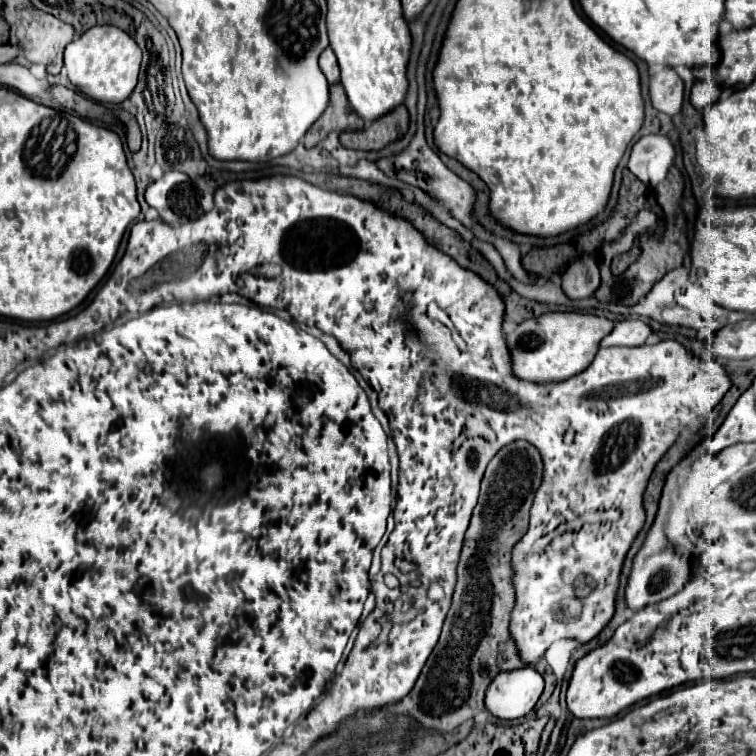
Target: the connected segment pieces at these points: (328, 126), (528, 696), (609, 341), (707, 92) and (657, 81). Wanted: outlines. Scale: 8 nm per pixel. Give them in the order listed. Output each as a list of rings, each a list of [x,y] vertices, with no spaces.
[[[340,83],[330,87],[330,105],[320,117],[320,121],[314,123],[314,127],[306,133],[304,145],[306,149],[316,147],[326,139],[332,131],[360,131],[364,127],[364,121],[354,113],[354,109],[348,103],[348,97],[344,93],[344,87]]]
[[[532,667],[500,673],[486,691],[486,707],[498,719],[518,719],[534,709],[542,689],[544,679]]]
[[[638,319],[620,321],[614,325],[612,333],[600,341],[600,347],[640,347],[650,333],[650,327]]]
[[[696,81],[692,87],[692,93],[690,93],[690,103],[696,109],[704,109],[706,105],[718,101],[720,93],[722,93],[722,89],[718,85],[714,85],[712,81]]]
[[[658,67],[650,73],[650,99],[654,109],[674,117],[682,111],[684,83],[670,67]]]

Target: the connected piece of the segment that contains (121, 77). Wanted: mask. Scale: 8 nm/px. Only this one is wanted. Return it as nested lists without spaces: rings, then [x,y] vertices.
[[[96,25],[66,47],[64,65],[72,85],[90,99],[100,103],[122,103],[136,87],[140,57],[140,49],[128,33],[114,25]]]

